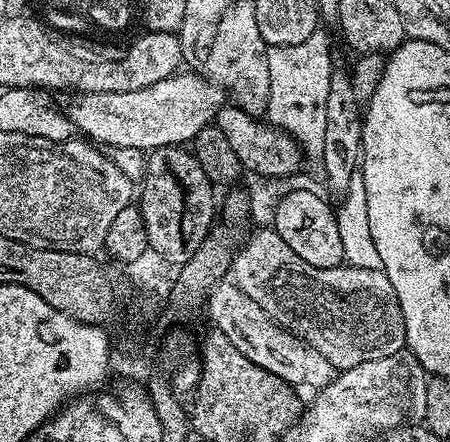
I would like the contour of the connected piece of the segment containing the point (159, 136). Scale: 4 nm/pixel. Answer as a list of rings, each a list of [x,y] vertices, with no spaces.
[[[184,70],[162,82],[154,82],[154,86],[146,86],[146,90],[86,92],[77,95],[75,99],[76,101],[66,108],[66,115],[71,127],[78,132],[82,131],[79,133],[89,141],[100,146],[109,144],[112,150],[151,150],[184,146],[192,142],[200,130],[215,121],[218,110],[225,107],[226,93],[216,84],[211,84],[204,76],[198,76],[191,70]]]

